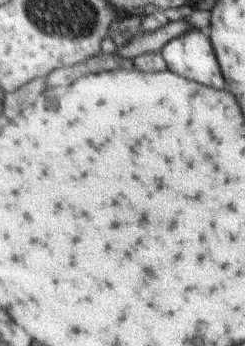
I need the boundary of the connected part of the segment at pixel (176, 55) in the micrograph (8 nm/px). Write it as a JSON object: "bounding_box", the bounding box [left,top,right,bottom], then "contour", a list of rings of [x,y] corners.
{"bounding_box":[161,27,229,91],"contour":[[[193,27],[187,34],[171,40],[161,51],[173,73],[223,91],[229,87],[208,30]]]}

